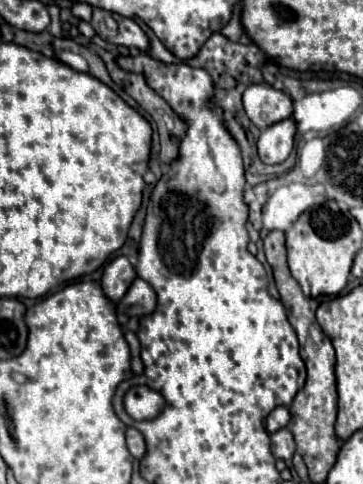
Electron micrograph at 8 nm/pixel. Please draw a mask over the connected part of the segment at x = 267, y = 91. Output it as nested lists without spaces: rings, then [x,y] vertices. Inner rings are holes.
[[[249,85],[243,93],[243,107],[261,131],[293,113],[291,97],[271,85]]]

